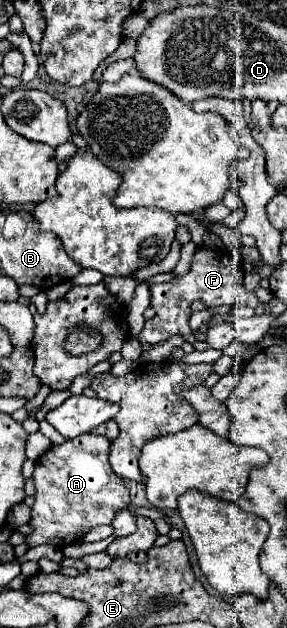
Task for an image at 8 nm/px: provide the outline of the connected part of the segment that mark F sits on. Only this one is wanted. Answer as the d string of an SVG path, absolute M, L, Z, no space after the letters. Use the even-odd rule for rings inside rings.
M199 247L193 255L193 263L189 273L159 285L149 285L151 289L151 307L155 309L155 317L145 321L143 331L139 333L139 339L143 343L161 343L169 339L171 335L183 335L189 343L195 343L195 333L189 327L191 317L191 305L195 301L203 301L207 307L219 307L219 305L235 305L237 297L243 295L243 275L239 273L235 261L231 257L219 257L213 249Z

